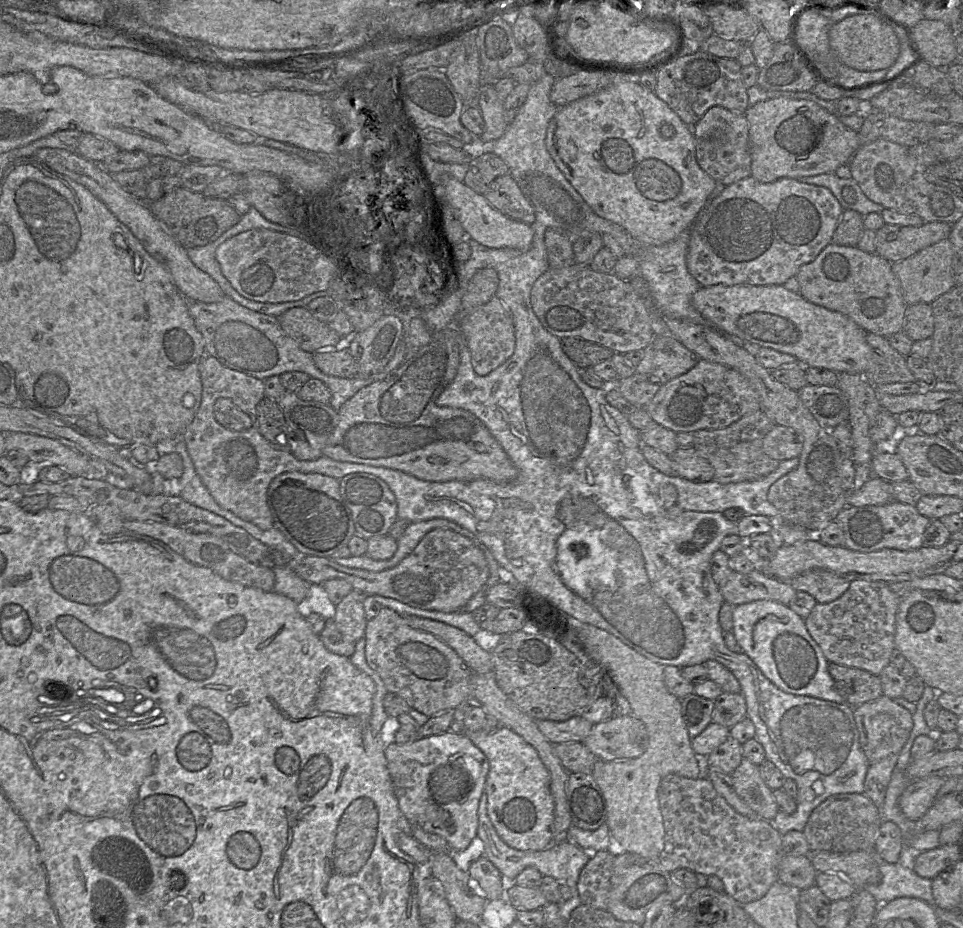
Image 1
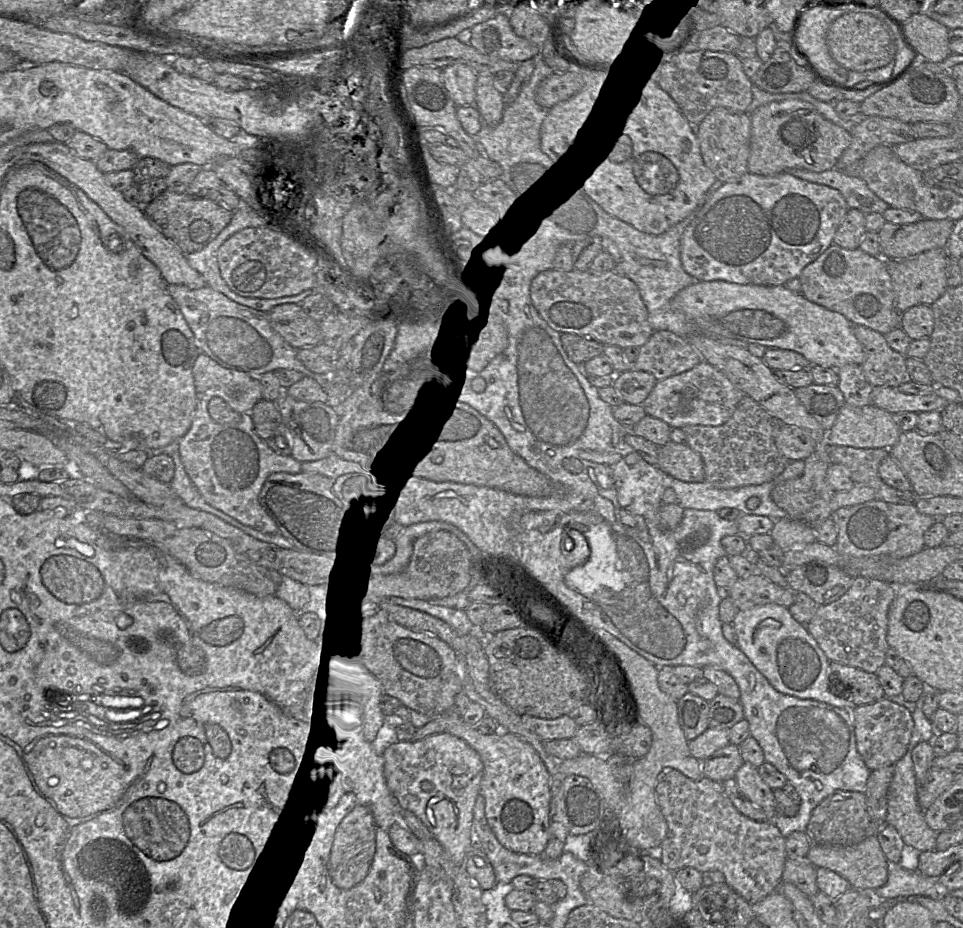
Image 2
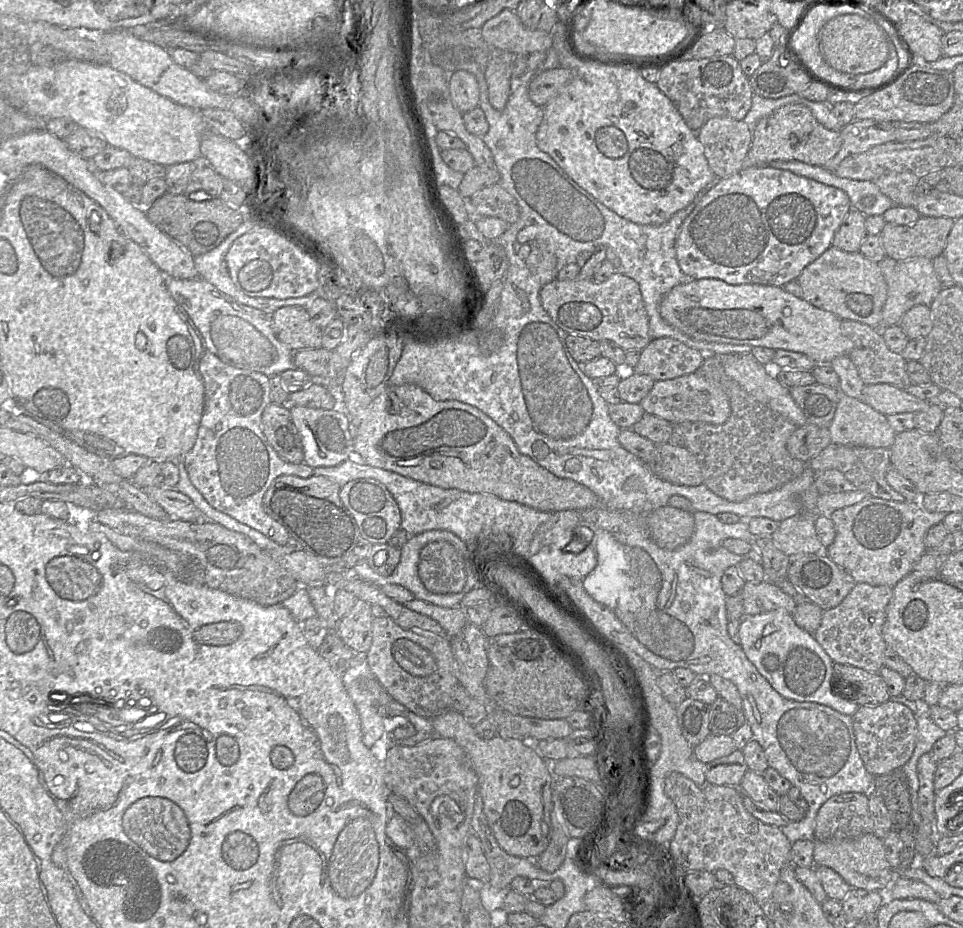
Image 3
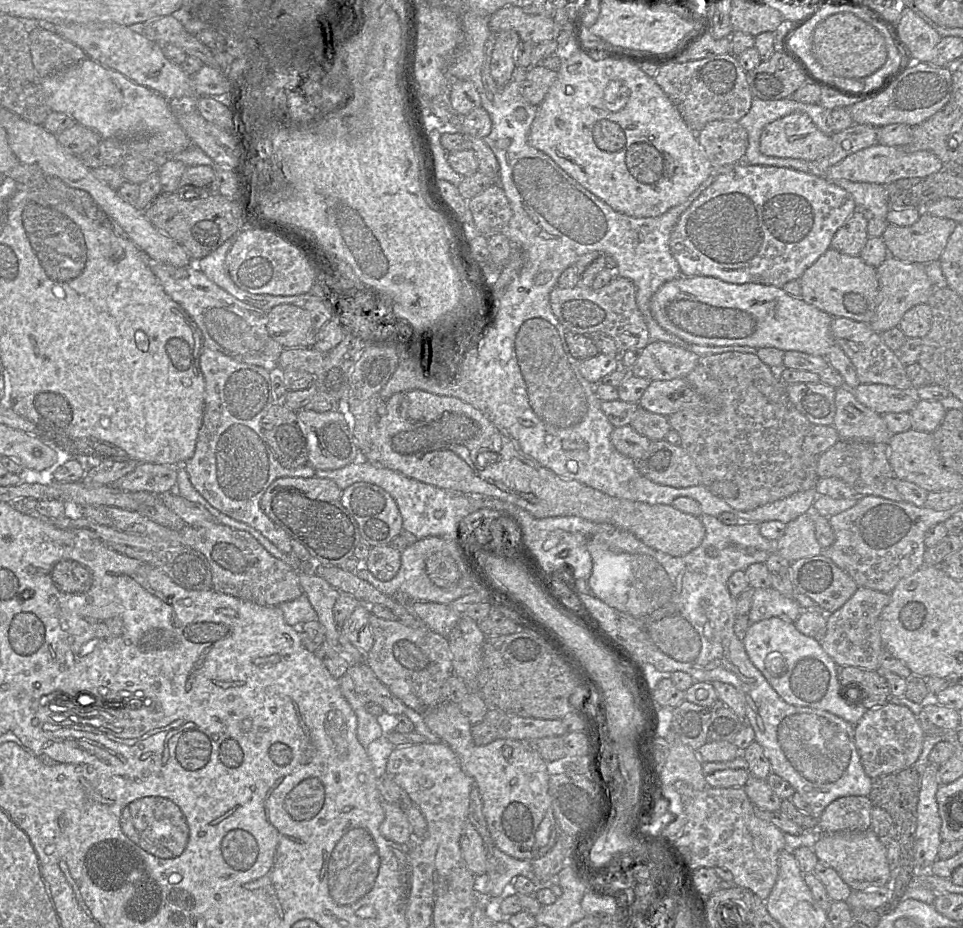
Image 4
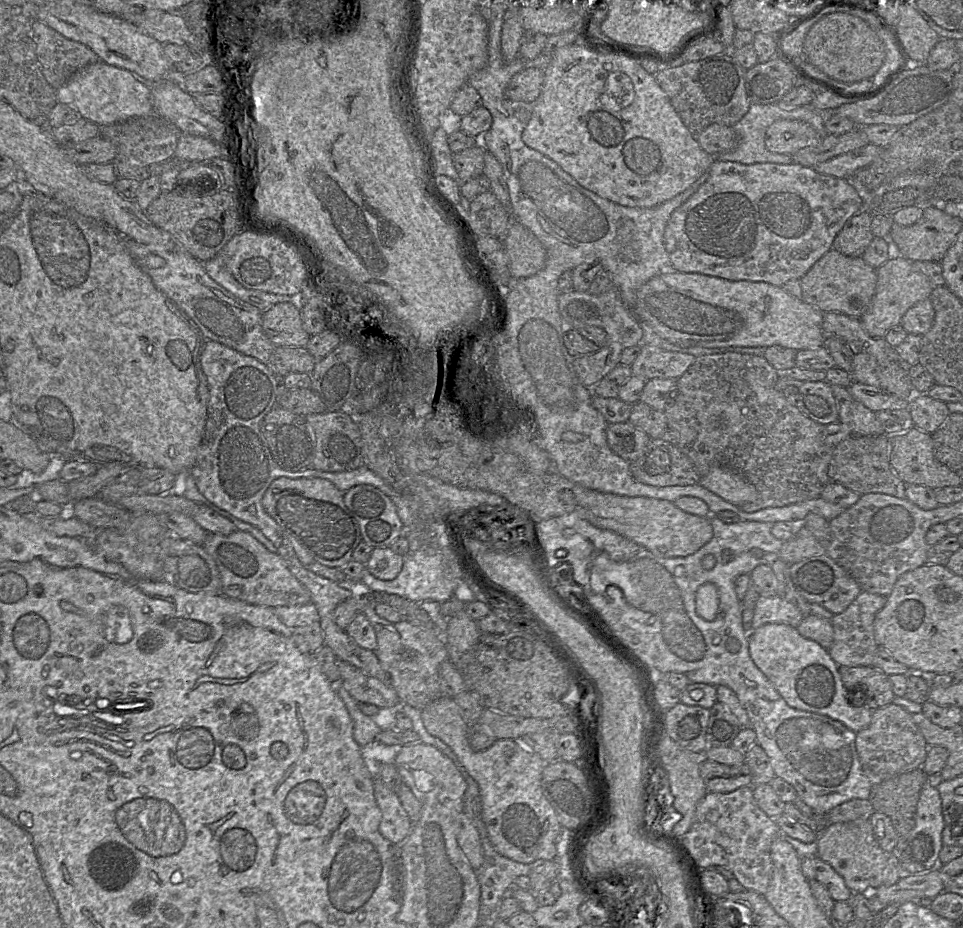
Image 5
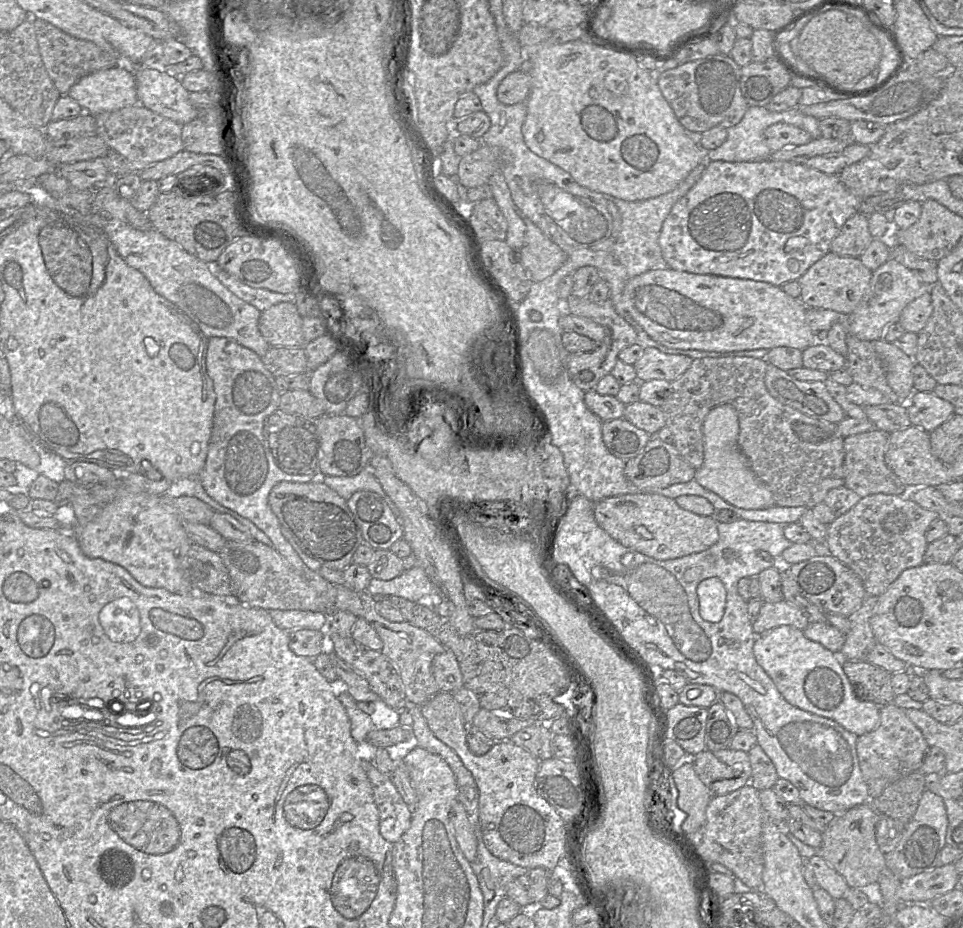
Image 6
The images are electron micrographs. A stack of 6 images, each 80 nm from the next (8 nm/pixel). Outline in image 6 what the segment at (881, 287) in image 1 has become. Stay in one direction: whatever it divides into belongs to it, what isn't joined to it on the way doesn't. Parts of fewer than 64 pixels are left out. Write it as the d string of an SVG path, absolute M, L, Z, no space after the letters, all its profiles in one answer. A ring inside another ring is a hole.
M830 251L798 279L801 287L799 299L807 308L829 309L849 315L863 297L871 276L872 271L859 257L843 257Z

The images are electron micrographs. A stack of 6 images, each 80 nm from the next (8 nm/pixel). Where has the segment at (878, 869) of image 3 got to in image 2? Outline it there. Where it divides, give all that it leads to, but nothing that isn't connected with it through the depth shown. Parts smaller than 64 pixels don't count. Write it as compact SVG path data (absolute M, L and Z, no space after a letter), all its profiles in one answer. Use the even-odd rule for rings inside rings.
M877 835L870 836L852 846L834 846L829 844L813 844L808 852L807 860L815 867L824 867L844 877L852 888L864 893L873 891L886 884L889 862L881 849Z

